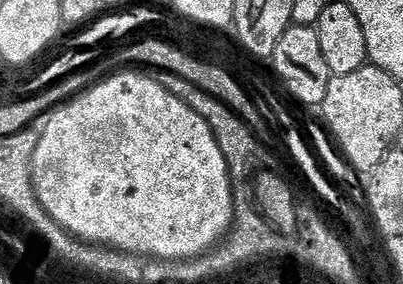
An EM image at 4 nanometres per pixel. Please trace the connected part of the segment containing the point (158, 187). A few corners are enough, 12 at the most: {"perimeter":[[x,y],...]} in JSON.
{"perimeter":[[155,77],[47,115],[42,208],[101,248],[182,262],[236,216],[226,156]]}

